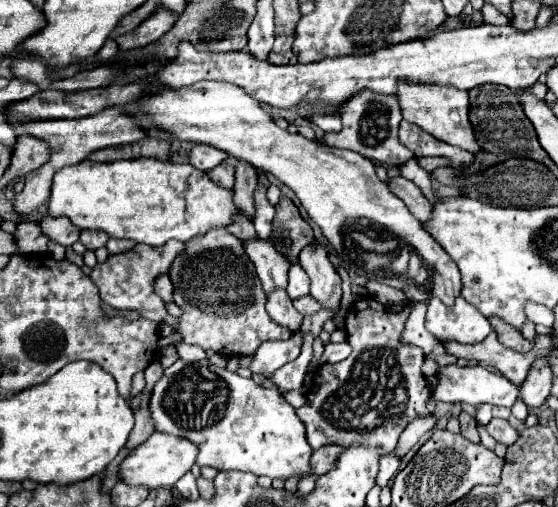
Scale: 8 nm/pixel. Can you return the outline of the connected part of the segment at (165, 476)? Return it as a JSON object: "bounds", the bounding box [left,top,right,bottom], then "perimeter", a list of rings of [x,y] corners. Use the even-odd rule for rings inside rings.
{"bounds":[118,432,196,488],"perimeter":[[[154,432],[150,440],[136,446],[118,468],[118,480],[128,486],[146,486],[146,488],[160,488],[160,486],[174,486],[194,464],[196,460],[196,446],[190,440]]]}

